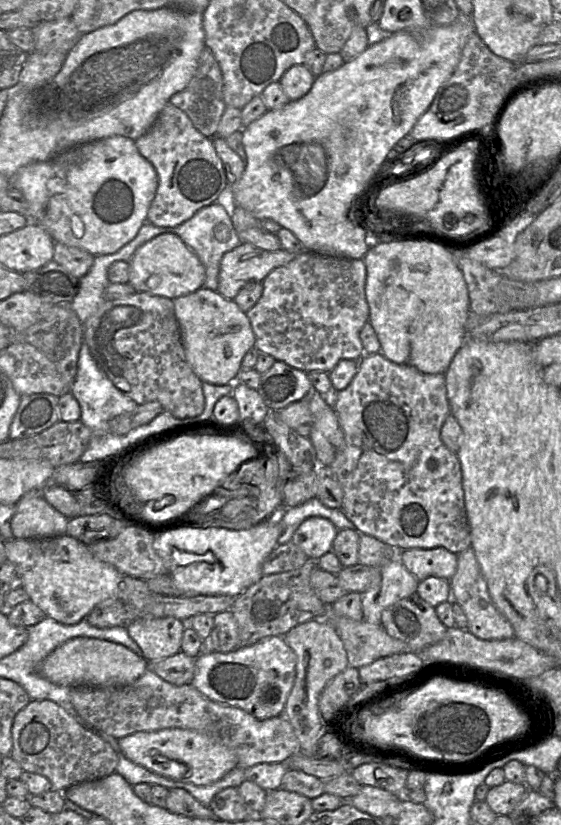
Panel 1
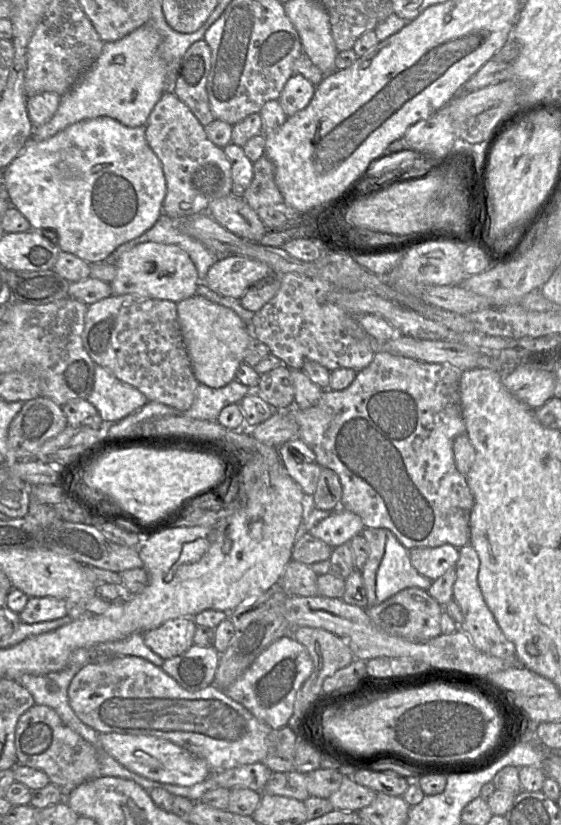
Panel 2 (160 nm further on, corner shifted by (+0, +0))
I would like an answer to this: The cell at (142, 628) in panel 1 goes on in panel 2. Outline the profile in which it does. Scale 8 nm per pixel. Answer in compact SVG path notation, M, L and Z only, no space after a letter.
M193 617L170 619L144 632L143 638L154 653L166 660L183 654L193 645L196 627Z

